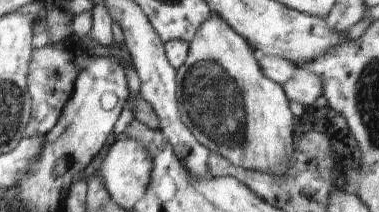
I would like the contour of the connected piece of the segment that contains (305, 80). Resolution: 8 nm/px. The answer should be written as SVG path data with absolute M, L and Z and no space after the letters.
M298 67L295 75L283 86L283 91L287 93L289 101L297 101L305 107L315 105L316 100L323 95L321 77Z

